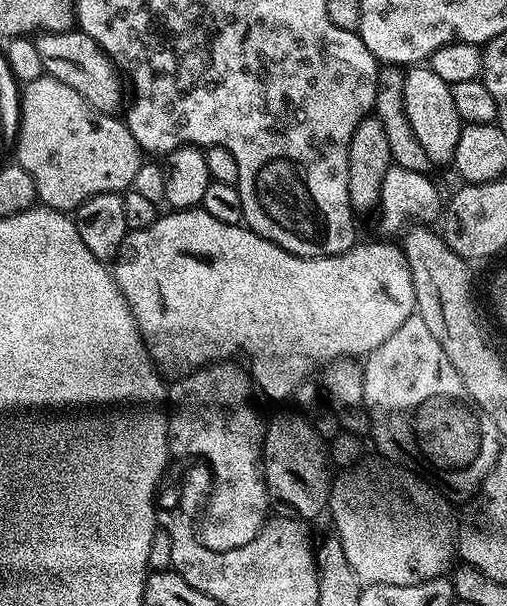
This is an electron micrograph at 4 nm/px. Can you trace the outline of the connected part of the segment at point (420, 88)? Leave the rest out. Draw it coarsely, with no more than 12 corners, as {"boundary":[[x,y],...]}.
{"boundary":[[414,65],[401,91],[411,132],[452,163],[463,123],[451,86]]}

